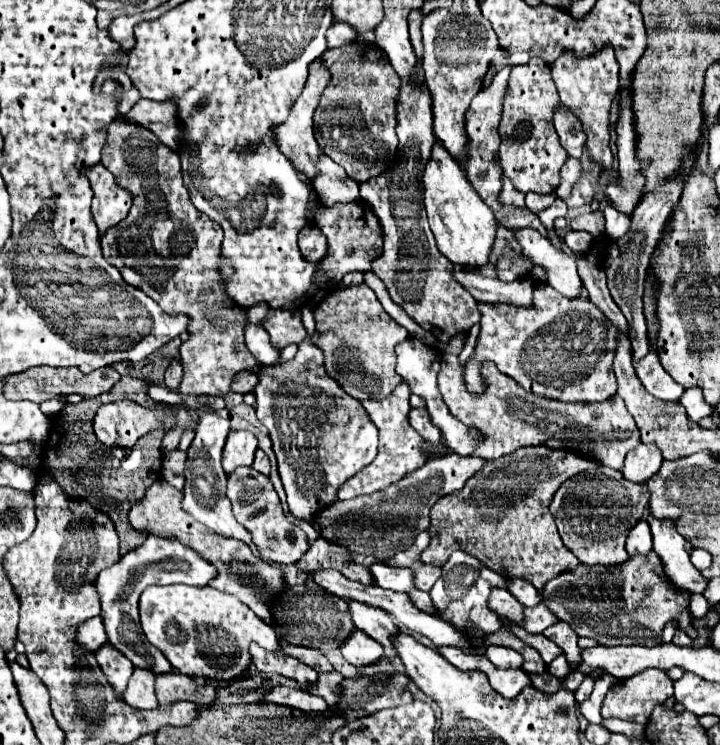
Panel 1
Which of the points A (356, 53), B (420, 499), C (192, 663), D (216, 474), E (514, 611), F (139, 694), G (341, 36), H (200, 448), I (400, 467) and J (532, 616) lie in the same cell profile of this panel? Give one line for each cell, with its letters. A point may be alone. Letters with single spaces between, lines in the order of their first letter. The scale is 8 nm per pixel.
A
B
C
D H
E
F
G
I
J

